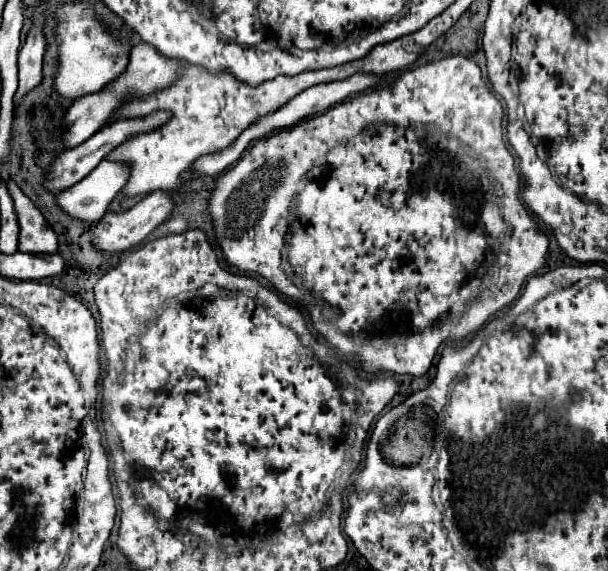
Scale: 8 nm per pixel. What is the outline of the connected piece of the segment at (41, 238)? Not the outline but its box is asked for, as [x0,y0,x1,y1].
[6,180,58,254]

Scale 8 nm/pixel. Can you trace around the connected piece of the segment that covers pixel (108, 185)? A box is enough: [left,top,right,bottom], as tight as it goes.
[56,160,128,222]

